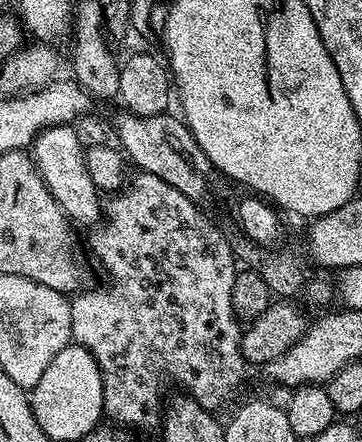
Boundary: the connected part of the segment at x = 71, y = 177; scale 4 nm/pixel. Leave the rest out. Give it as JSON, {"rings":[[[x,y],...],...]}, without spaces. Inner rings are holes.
{"rings":[[[70,124],[45,128],[37,135],[31,148],[33,163],[40,171],[48,191],[55,197],[66,216],[78,226],[94,226],[103,215],[103,205],[97,186],[88,176],[85,150],[79,145],[79,139]]]}

